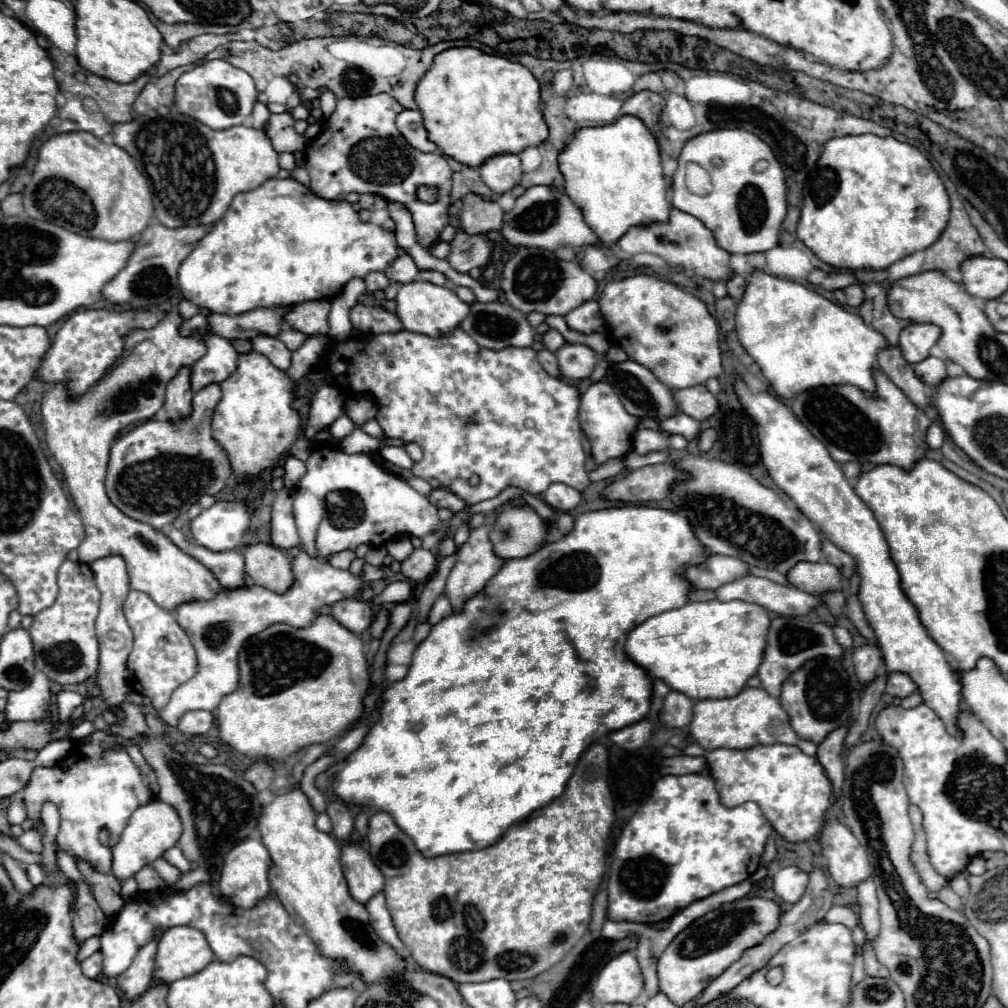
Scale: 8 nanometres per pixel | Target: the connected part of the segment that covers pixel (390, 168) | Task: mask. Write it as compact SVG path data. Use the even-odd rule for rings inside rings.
M389 94L337 100L337 108L327 118L323 132L315 140L311 140L311 144L305 150L305 154L307 154L305 168L311 176L313 194L317 194L325 200L343 200L349 192L357 192L357 194L377 194L377 196L385 198L387 202L397 202L397 204L405 206L411 212L417 242L423 248L429 248L439 238L441 230L449 224L447 212L449 212L449 192L451 192L451 168L441 154L437 154L437 152L425 154L405 142L405 138L399 134L399 130L395 126L395 118L401 110L403 110L403 106ZM419 186L433 188L437 192L437 200L435 202L419 200L417 198Z

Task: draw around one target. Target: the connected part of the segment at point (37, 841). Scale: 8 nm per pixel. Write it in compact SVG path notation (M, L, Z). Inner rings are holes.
M27 830L27 832L23 832L23 834L17 838L17 842L19 842L21 848L27 850L27 852L41 852L41 850L43 850L43 846L41 846L41 834L39 834L37 830Z

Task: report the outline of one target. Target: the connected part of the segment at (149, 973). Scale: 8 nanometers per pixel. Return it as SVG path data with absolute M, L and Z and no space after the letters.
M155 932L153 940L147 942L147 944L137 952L137 956L133 958L133 964L121 974L123 980L121 980L121 976L117 978L121 992L123 992L129 1000L141 996L141 992L145 992L145 990L151 986L151 982L153 982L153 972L155 972L155 954L157 954L157 944L159 944L159 940L161 940L161 934Z

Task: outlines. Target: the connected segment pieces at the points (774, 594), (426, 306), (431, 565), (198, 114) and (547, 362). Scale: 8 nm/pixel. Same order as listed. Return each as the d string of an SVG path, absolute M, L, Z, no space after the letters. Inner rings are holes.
M753 574L717 588L717 600L743 600L749 604L759 604L767 612L773 612L777 616L807 616L821 604L819 596L781 586Z
M415 280L409 284L403 284L397 292L395 298L397 304L397 318L401 320L403 328L409 332L417 334L427 334L427 336L443 336L457 328L457 324L469 314L469 304L457 298L457 294L445 286L435 286L425 280Z
M425 548L413 550L401 562L401 574L411 582L421 582L421 580L429 578L431 572L435 572L435 568L437 568L437 560L435 560L433 552L425 550Z
M209 60L193 70L185 72L177 80L177 92L175 92L175 106L185 114L201 124L213 128L213 130L227 130L231 126L243 124L243 120L253 112L253 106L257 102L257 88L253 84L253 78L247 72L241 72L239 68L233 68L225 60Z
M539 350L539 352L537 352L537 360L539 360L539 364L543 366L545 372L549 372L551 376L559 376L557 358L555 358L553 352L549 352L549 350Z

